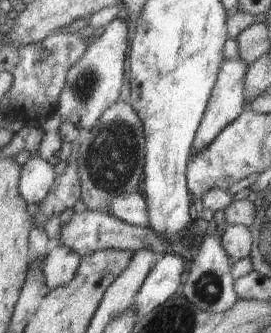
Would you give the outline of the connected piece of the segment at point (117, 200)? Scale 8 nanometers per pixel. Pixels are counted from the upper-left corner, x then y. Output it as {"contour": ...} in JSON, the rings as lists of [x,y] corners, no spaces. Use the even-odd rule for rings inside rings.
{"contour":[[[138,193],[115,196],[107,212],[128,225],[142,229],[149,227],[149,213],[145,200]]]}

